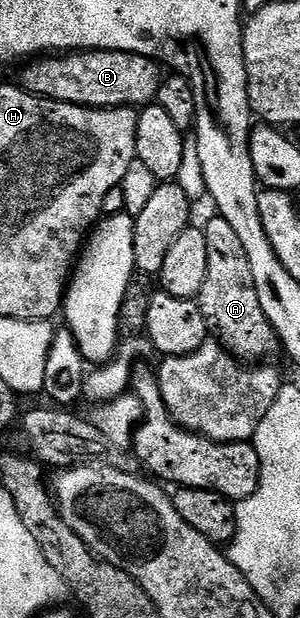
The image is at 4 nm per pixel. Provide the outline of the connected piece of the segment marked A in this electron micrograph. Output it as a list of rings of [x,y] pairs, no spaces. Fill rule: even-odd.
[[[218,214],[213,215],[209,224],[203,225],[206,234],[206,282],[202,282],[202,290],[198,303],[202,314],[208,320],[209,329],[218,335],[219,343],[231,355],[241,362],[256,362],[259,356],[272,356],[281,351],[276,331],[270,326],[266,314],[262,314],[262,306],[258,302],[258,290],[254,286],[254,278],[250,274],[250,261],[246,258],[246,249],[242,246],[237,232]]]

